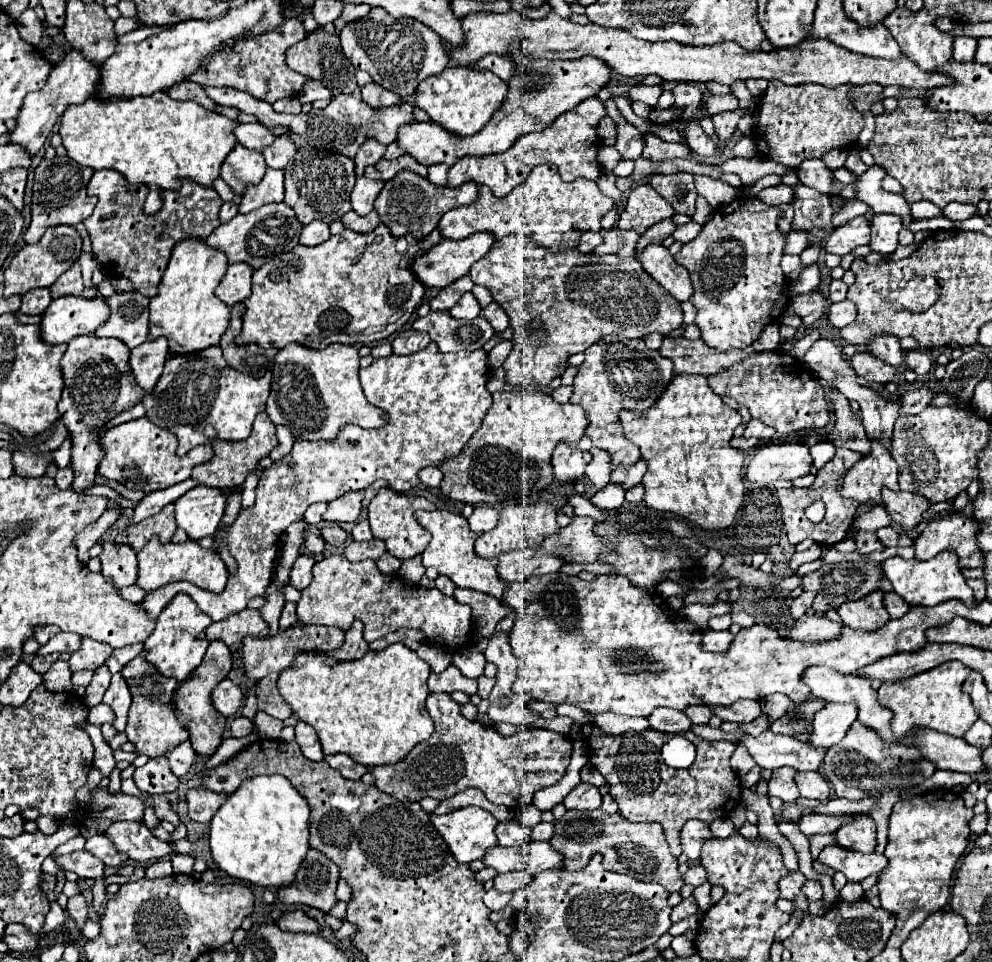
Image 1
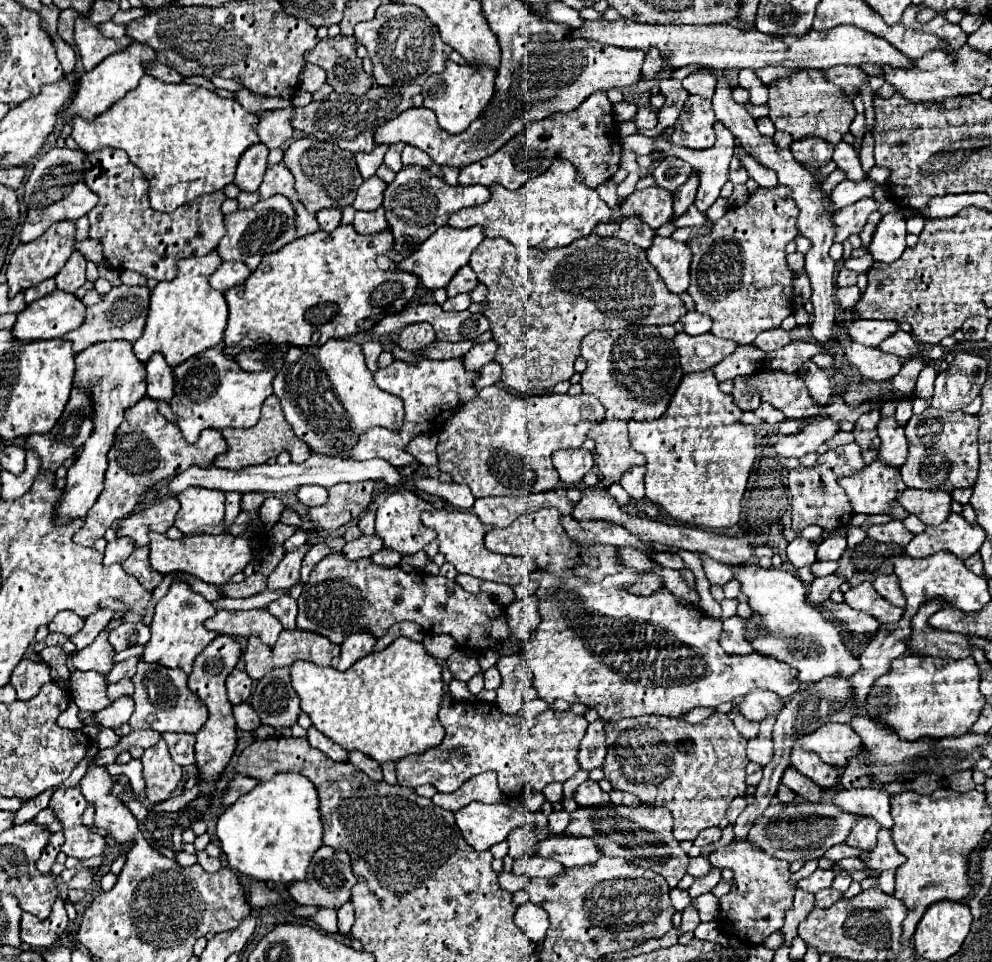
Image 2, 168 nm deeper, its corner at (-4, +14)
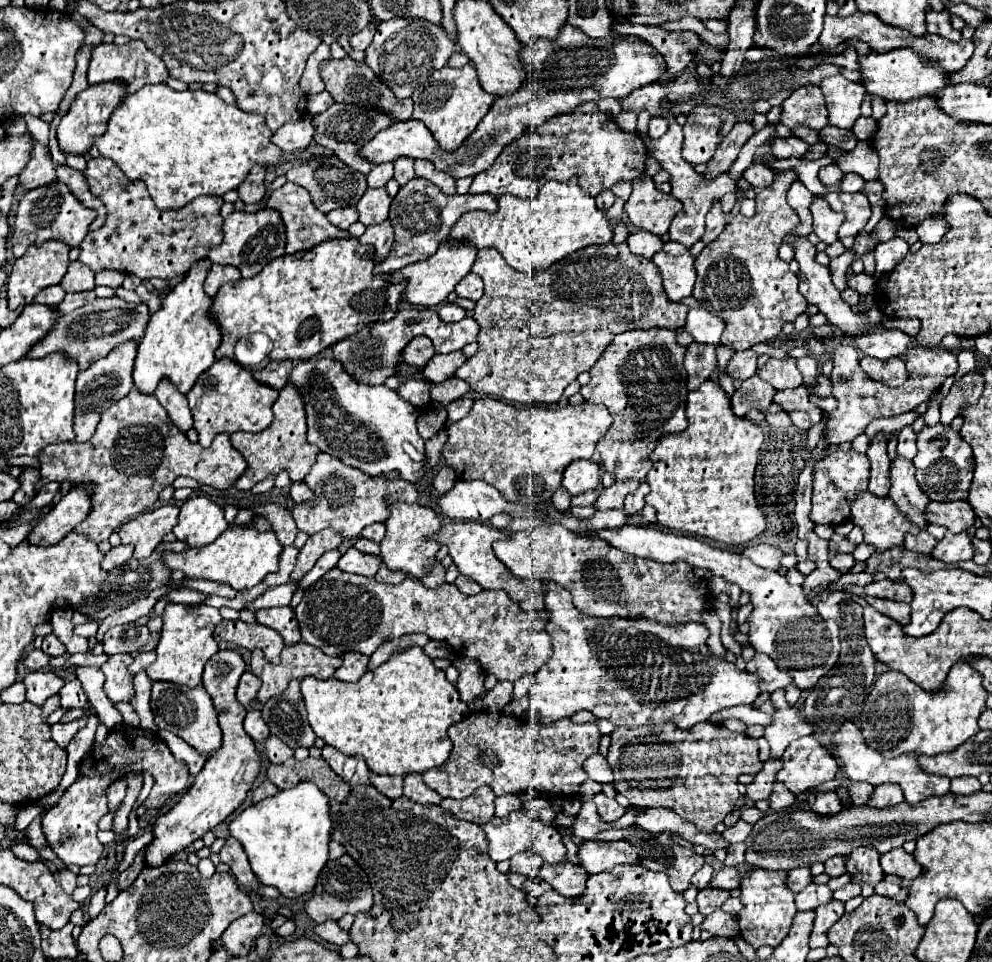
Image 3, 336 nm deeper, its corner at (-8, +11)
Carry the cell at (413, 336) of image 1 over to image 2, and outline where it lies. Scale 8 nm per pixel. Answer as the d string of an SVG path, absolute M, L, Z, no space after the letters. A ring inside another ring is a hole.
M412 323L412 325L406 325L400 331L398 345L404 351L416 351L416 349L422 349L422 347L430 345L434 339L436 337L434 337L432 325L428 325L428 323Z

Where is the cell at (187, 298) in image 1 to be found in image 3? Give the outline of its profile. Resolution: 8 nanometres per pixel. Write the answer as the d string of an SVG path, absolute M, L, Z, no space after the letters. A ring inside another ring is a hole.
M198 260L186 274L184 282L180 282L170 294L160 296L162 308L152 314L134 364L134 384L142 394L152 394L162 378L170 380L182 394L186 394L192 390L198 376L216 362L214 352L220 346L220 328L208 316L212 298L202 290L208 270L210 262Z

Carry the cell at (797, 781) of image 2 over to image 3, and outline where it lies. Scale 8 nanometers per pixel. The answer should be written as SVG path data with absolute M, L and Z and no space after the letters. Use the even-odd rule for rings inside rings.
M824 792L824 794L810 794L808 806L812 812L820 816L834 816L836 812L842 812L842 802L836 796L836 792Z

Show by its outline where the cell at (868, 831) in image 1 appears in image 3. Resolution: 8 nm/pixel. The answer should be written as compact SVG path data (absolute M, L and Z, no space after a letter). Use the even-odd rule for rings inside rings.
M856 848L846 860L846 874L852 882L876 886L884 878L880 854L874 848Z

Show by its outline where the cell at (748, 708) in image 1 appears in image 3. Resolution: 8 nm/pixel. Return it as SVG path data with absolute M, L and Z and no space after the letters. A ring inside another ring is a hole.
M776 690L770 700L774 702L776 706L776 712L774 712L774 722L770 726L766 726L766 734L764 738L770 742L770 758L780 758L786 750L786 746L792 742L792 740L798 740L802 736L810 736L814 734L814 728L812 724L808 724L802 714L790 706L784 698L784 692L782 690Z

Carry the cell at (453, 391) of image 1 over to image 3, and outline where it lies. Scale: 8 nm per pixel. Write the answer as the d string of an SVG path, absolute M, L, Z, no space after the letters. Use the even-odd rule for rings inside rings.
M410 380L410 382L404 382L400 384L398 388L398 394L408 400L410 404L416 404L418 408L426 408L426 406L432 406L432 400L430 400L430 382L424 382L424 380Z

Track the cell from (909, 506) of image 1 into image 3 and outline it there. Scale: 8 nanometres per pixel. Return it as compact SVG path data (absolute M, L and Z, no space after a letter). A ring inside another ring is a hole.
M930 502L924 516L930 524L940 524L954 534L968 530L976 522L976 514L968 502Z

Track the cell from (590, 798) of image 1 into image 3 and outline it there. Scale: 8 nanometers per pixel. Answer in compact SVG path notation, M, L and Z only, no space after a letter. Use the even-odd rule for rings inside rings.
M596 794L596 796L594 796L594 802L596 802L598 814L600 814L600 818L602 818L604 822L614 822L614 820L618 820L620 816L624 816L624 812L626 812L624 806L620 806L616 800L612 800L612 798L604 796L604 794Z

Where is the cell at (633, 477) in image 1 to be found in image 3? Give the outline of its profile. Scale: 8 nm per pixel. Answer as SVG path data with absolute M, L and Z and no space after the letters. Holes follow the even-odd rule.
M642 482L636 492L632 492L632 494L626 496L626 500L624 500L624 512L626 512L626 516L638 514L638 512L644 508L644 504L646 504L646 502L644 502L644 496L646 496L648 492L650 492L650 486L648 486L646 482Z

